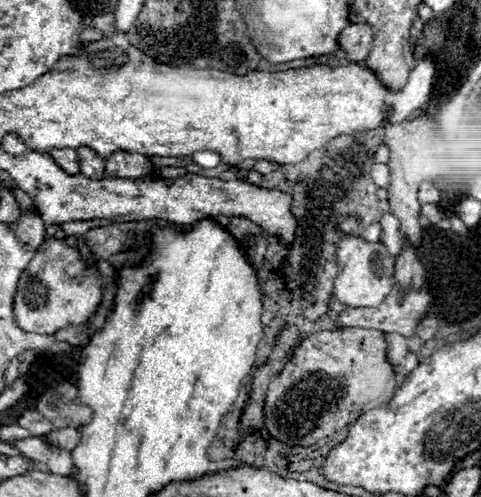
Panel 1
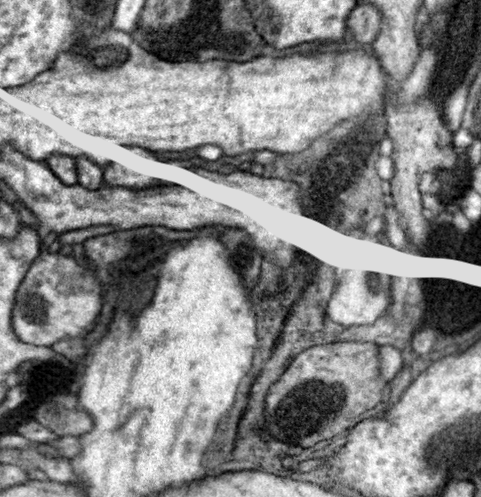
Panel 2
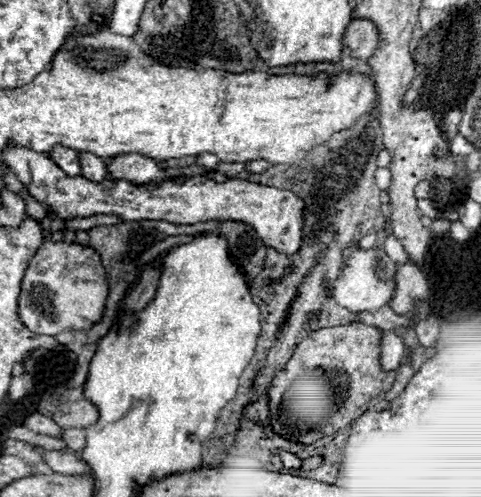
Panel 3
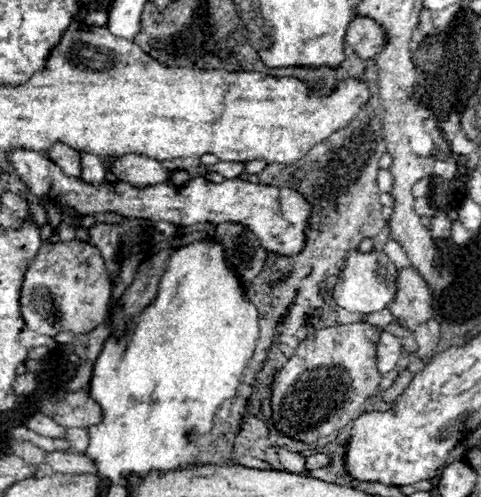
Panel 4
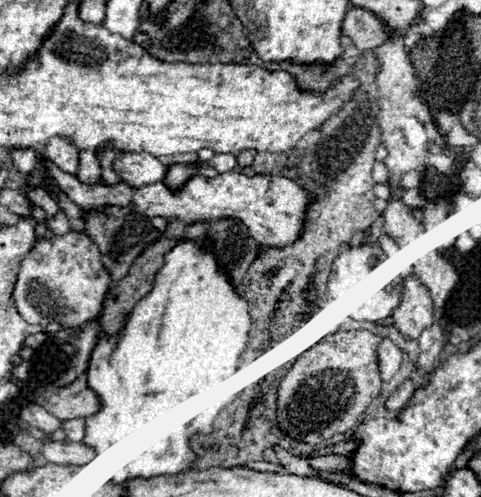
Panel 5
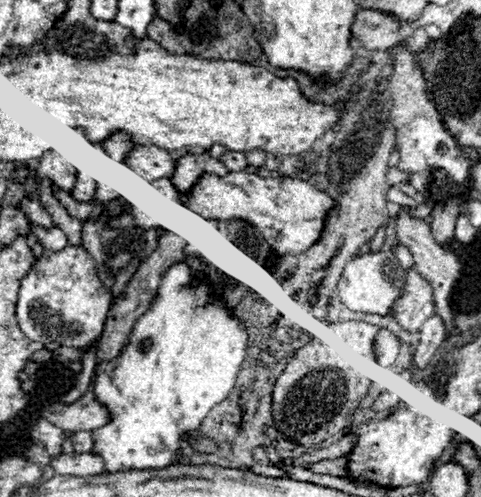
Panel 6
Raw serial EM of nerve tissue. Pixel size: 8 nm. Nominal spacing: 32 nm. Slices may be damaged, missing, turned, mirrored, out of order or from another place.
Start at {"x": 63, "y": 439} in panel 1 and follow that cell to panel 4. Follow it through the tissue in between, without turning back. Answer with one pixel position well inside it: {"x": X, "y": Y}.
{"x": 78, "y": 437}

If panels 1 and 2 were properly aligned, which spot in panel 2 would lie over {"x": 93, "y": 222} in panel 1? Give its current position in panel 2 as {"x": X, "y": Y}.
{"x": 90, "y": 232}

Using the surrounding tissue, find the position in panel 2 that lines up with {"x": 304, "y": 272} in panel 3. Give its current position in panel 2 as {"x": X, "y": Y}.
{"x": 298, "y": 291}

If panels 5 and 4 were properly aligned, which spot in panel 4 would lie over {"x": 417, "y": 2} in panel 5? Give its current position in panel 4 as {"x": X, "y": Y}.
{"x": 420, "y": 6}

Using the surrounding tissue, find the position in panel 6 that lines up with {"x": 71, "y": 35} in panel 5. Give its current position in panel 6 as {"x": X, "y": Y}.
{"x": 82, "y": 30}

